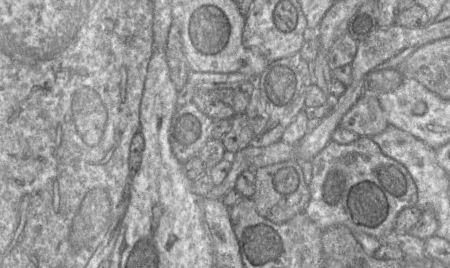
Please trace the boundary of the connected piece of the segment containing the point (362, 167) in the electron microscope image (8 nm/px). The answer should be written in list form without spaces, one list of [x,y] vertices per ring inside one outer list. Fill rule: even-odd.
[[[360,136],[349,144],[331,140],[311,161],[313,173],[310,181],[310,200],[304,213],[322,231],[344,225],[352,232],[362,232],[377,239],[394,230],[395,220],[403,209],[416,206],[417,187],[408,170],[396,160],[382,153],[370,137]]]

